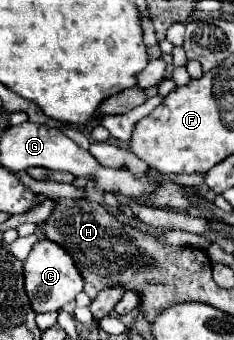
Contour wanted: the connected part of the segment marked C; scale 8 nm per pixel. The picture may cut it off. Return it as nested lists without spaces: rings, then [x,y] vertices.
[[[46,237],[40,239],[26,257],[24,279],[26,293],[32,301],[32,309],[38,313],[62,309],[66,303],[74,301],[74,297],[84,289],[84,277],[80,277],[80,271],[76,269],[76,263],[68,255],[68,251],[62,245],[54,245],[54,241],[48,241]]]

